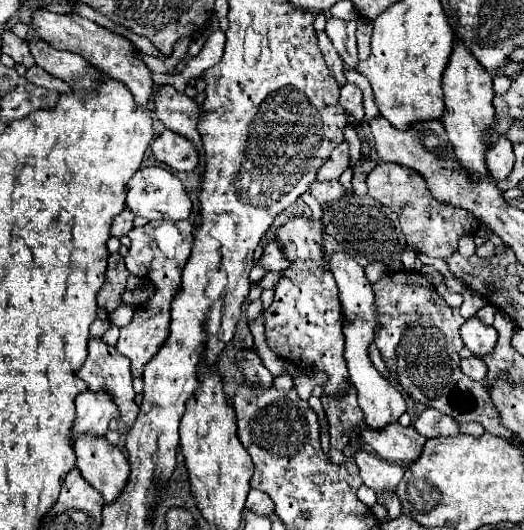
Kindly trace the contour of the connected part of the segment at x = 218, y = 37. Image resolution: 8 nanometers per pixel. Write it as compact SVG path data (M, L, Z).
M217 29L215 33L209 35L207 43L203 45L201 53L195 55L186 67L181 71L181 75L165 75L165 73L153 73L155 87L165 87L173 85L177 91L185 91L191 79L197 79L203 75L207 69L211 69L215 63L221 61L223 57L223 45L225 45L225 33Z

